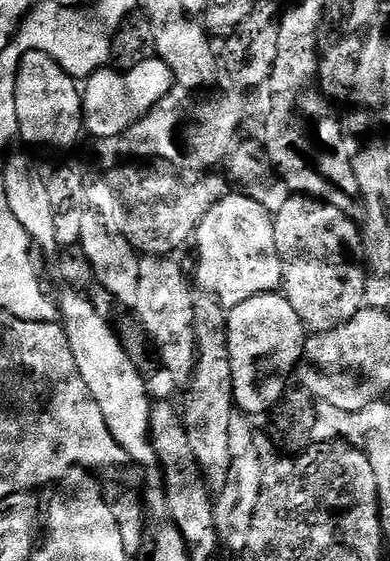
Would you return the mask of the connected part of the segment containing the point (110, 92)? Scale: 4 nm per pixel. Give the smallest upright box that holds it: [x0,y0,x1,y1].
[81,59,176,139]

